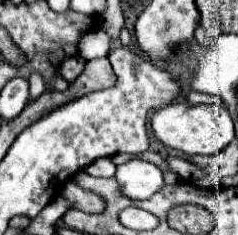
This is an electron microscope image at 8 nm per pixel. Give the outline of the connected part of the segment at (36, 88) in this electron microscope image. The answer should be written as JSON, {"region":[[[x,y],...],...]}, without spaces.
{"region":[[[30,73],[28,81],[30,81],[30,93],[32,93],[30,99],[36,99],[38,95],[42,95],[46,91],[46,81],[40,73]]]}

